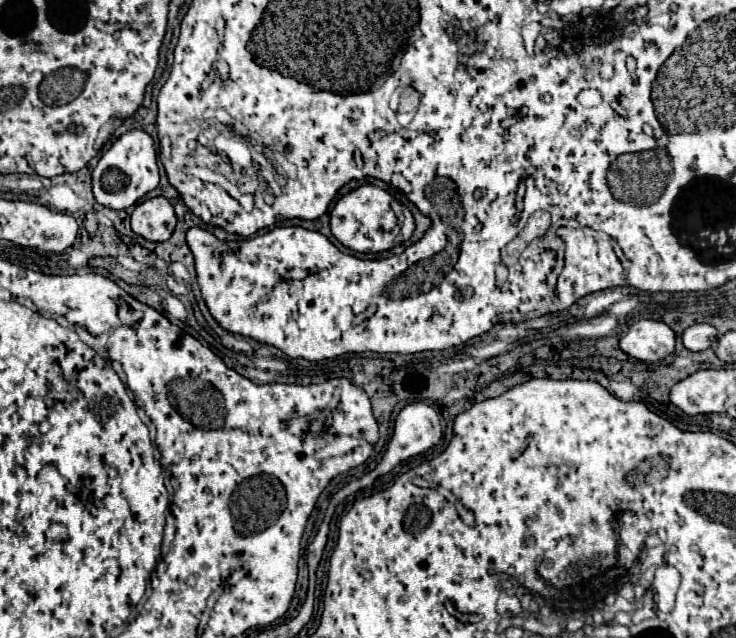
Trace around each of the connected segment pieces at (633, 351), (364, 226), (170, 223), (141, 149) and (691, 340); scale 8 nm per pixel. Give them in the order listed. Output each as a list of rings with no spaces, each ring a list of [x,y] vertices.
[[[638,320],[630,326],[628,334],[620,338],[620,348],[644,362],[656,362],[674,352],[676,334],[660,320]]]
[[[372,184],[358,186],[356,190],[344,194],[334,210],[330,212],[330,230],[338,242],[346,248],[362,254],[376,254],[394,248],[396,244],[406,242],[414,232],[414,220],[398,220],[392,206],[392,196]]]
[[[156,196],[136,206],[130,216],[130,224],[138,236],[154,242],[164,242],[174,232],[176,214],[164,196]]]
[[[130,130],[122,134],[108,152],[102,154],[98,160],[94,172],[92,172],[92,184],[94,184],[94,198],[112,210],[126,210],[132,204],[136,204],[142,196],[152,192],[160,182],[158,176],[158,160],[156,160],[156,148],[150,134],[144,130]]]
[[[694,324],[690,328],[684,330],[682,334],[682,342],[688,350],[692,352],[700,352],[710,348],[714,342],[718,340],[718,330],[710,324]]]

